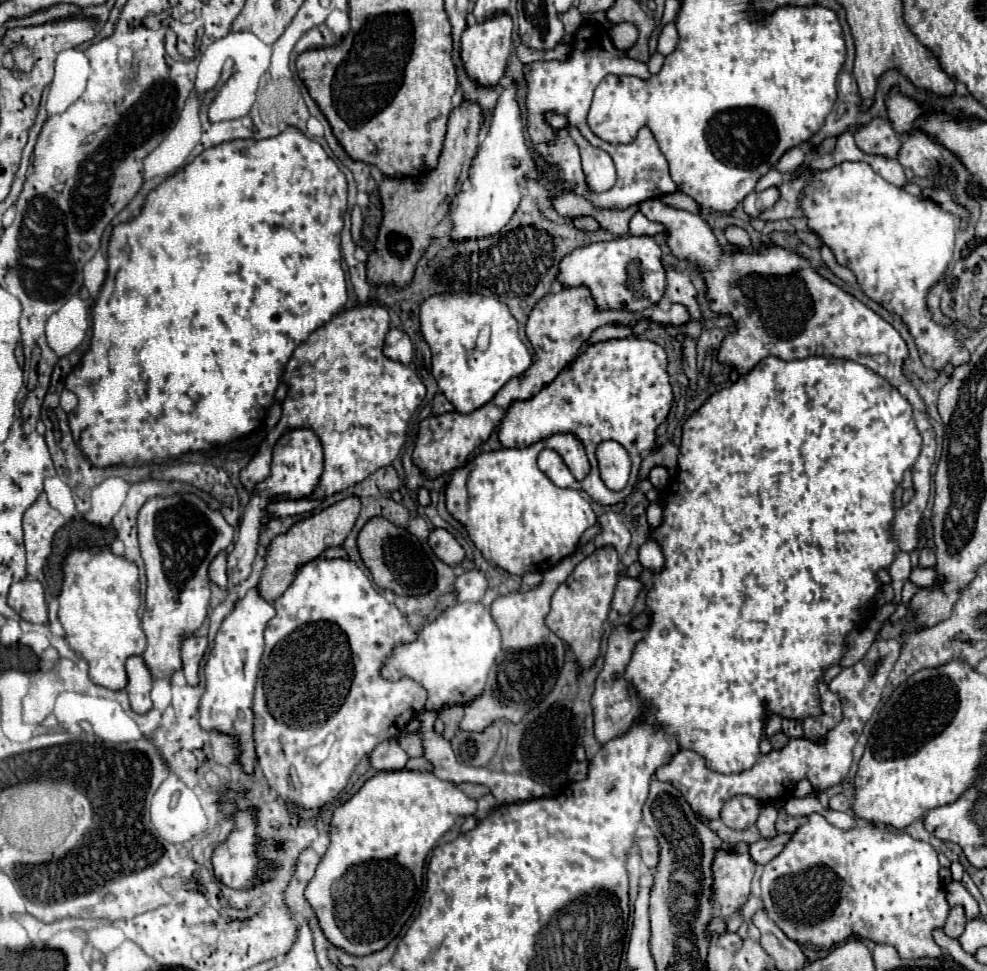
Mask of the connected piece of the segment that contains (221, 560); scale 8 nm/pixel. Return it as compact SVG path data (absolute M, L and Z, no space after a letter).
M220 552L212 560L212 564L208 568L208 574L210 574L210 580L214 584L218 584L220 588L226 588L226 584L228 584L228 578L226 578L226 552Z

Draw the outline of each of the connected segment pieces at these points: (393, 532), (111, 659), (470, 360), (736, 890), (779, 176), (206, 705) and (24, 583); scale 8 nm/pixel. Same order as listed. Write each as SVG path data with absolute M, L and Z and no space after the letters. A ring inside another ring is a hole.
M372 518L358 534L358 550L360 556L370 570L378 588L392 590L394 594L428 594L436 582L436 568L434 568L434 554L422 552L420 540L408 534L404 528L392 524L386 518Z
M76 548L62 564L64 580L58 594L58 618L66 632L66 642L90 664L92 682L120 690L126 686L126 658L142 654L146 636L138 618L140 582L138 566L112 554L110 548Z
M466 292L434 294L420 306L420 332L432 350L432 376L460 414L484 406L508 380L532 366L532 354L518 336L516 318L496 298Z
M746 842L736 844L730 850L716 850L714 862L712 862L712 876L714 876L714 884L712 884L712 900L720 904L720 916L716 916L708 926L706 926L706 934L708 938L716 936L716 934L724 934L726 932L726 922L740 912L740 908L748 902L750 898L750 886L752 886L752 878L756 872L758 864L750 858L750 848Z
M772 168L766 176L762 176L762 178L758 180L756 190L758 190L758 192L762 192L762 190L766 190L768 186L780 186L782 182L784 182L784 174L782 174L782 172L778 172L776 168Z
M256 588L248 590L244 600L240 600L232 614L222 622L214 648L210 650L210 656L204 666L204 678L206 678L206 690L200 700L200 726L202 728L216 728L220 732L232 732L242 742L242 756L240 764L248 774L256 768L256 754L252 744L252 696L254 696L254 684L260 670L260 658L264 652L264 628L268 620L274 616L274 606L260 598Z
M20 580L12 584L8 604L24 618L34 624L48 624L48 608L44 602L44 588L38 580Z

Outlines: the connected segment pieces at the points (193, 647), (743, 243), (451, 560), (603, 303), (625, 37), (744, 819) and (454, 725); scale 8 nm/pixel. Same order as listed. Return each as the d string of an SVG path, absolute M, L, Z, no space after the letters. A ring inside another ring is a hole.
M186 636L182 640L182 670L190 686L198 684L198 666L208 648L208 640L202 636Z
M728 226L726 228L726 238L728 238L728 244L732 244L736 248L742 248L742 250L752 248L748 234L742 228L738 228L738 226Z
M436 528L430 538L428 538L430 548L434 550L434 554L448 566L456 566L464 560L464 550L462 546L452 538L452 534L448 534L442 528Z
M626 236L610 242L596 242L576 248L572 256L560 262L562 286L588 286L600 310L620 308L642 312L660 302L666 286L666 270L662 266L662 252L652 236Z
M614 24L610 28L610 38L612 38L612 44L618 48L618 50L628 50L636 44L638 40L638 28L634 24Z
M734 796L724 802L720 818L728 828L744 830L748 824L754 824L760 814L760 800L752 796Z
M460 706L460 708L444 708L444 710L438 712L438 716L440 716L442 722L446 724L442 736L444 736L446 740L450 740L450 738L458 732L460 720L462 720L462 716L464 716L464 708L462 708L462 706Z

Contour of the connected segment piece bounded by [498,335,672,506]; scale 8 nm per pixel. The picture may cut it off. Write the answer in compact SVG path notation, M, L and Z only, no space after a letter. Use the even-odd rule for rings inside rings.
M635 335L624 340L606 340L590 344L588 350L574 360L574 364L564 368L560 376L556 376L552 384L544 386L536 396L512 404L504 424L500 424L498 438L506 448L526 448L558 432L576 434L584 442L592 464L592 472L578 486L580 490L586 490L594 502L608 506L622 502L632 492L642 460L640 454L656 446L654 430L668 416L670 404L672 388L666 374L664 348L656 342L640 340ZM604 440L622 444L632 460L632 474L626 488L612 494L606 494L594 454L598 444Z

